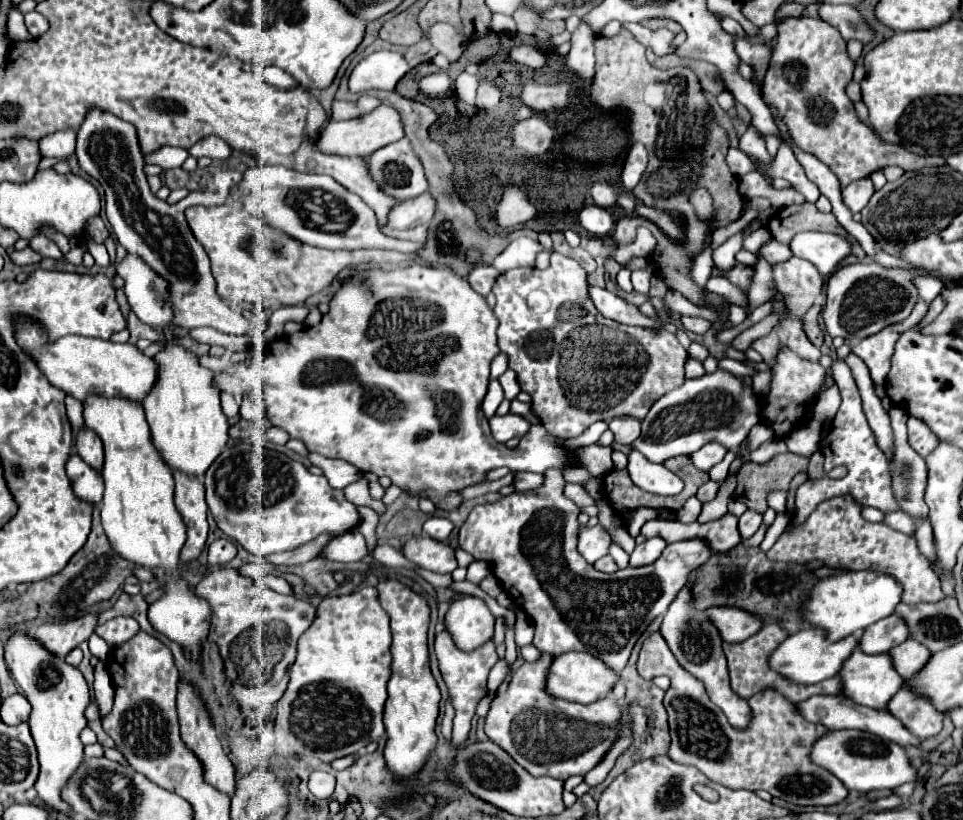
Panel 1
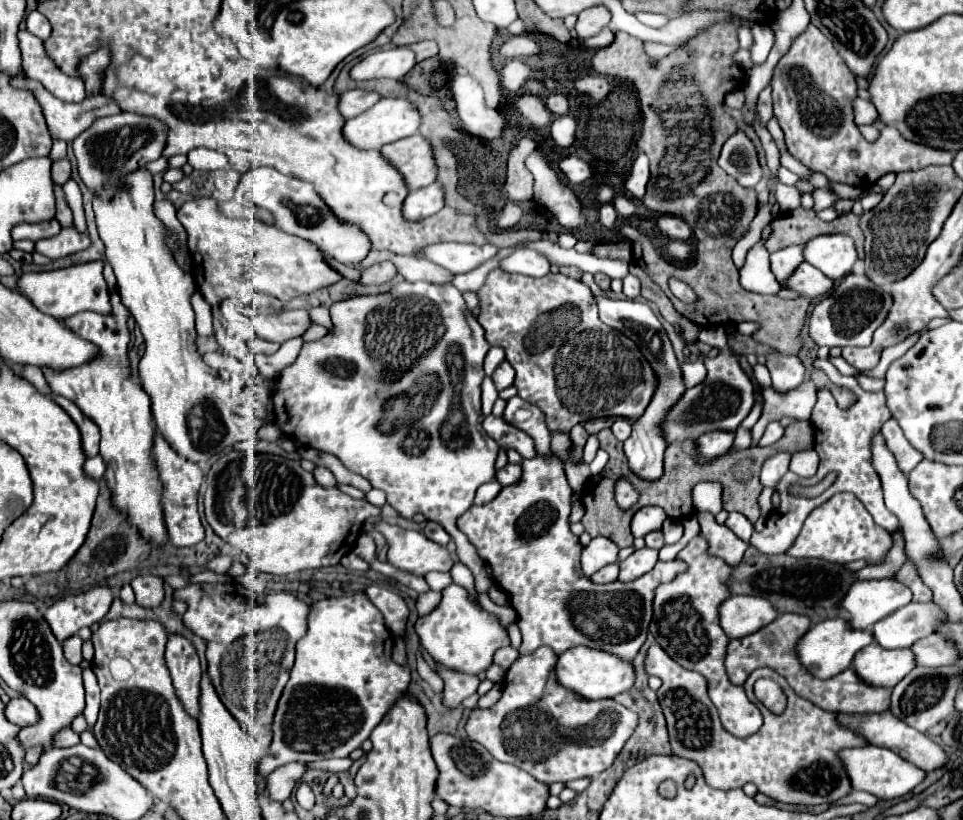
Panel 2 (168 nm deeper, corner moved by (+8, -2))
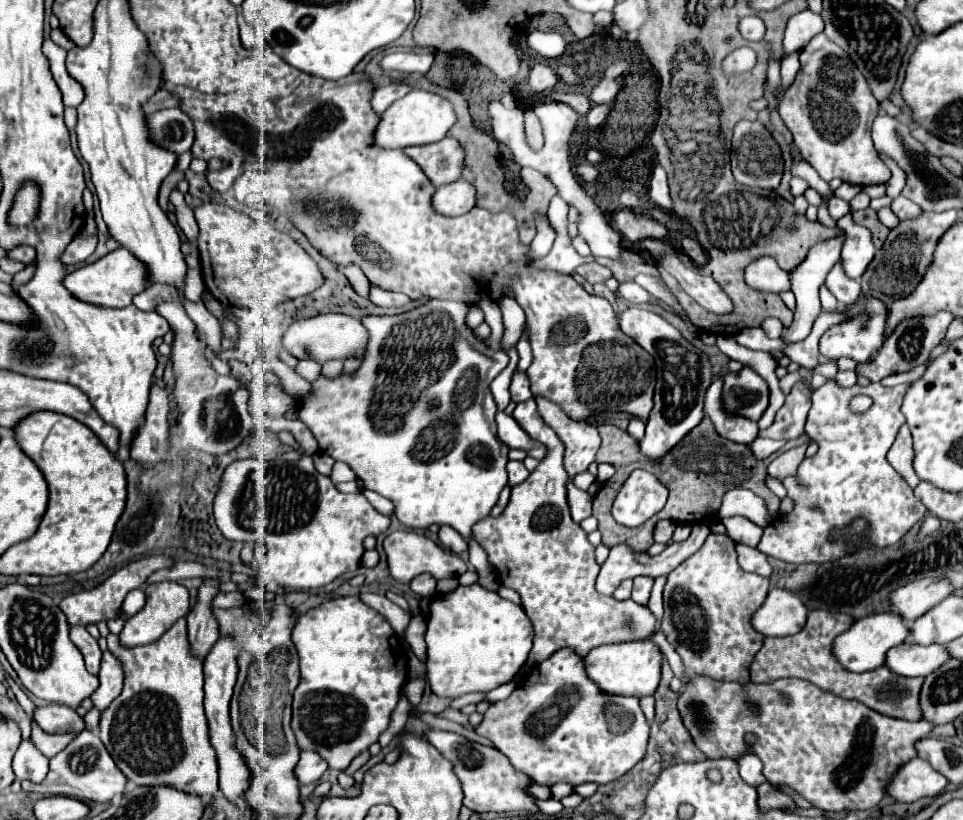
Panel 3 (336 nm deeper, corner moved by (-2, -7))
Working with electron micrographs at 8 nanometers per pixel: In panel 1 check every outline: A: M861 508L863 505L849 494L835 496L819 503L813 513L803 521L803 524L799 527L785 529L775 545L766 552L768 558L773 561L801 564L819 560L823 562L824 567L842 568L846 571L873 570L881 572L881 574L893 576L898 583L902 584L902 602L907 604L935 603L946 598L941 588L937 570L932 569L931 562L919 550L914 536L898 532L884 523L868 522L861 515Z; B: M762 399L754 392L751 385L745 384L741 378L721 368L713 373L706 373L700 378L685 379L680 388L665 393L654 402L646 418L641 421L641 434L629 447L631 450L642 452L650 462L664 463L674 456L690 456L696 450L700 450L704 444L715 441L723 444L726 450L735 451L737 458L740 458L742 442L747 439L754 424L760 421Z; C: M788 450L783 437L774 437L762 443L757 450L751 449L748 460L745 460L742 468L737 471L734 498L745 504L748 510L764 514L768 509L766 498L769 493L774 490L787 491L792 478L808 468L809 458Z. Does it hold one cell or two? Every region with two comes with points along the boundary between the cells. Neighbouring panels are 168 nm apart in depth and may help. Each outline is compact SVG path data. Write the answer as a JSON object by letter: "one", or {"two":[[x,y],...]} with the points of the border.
{"A":"one","B":"one","C":{"two":[[788,451],[777,453],[765,463],[747,460]]}}

